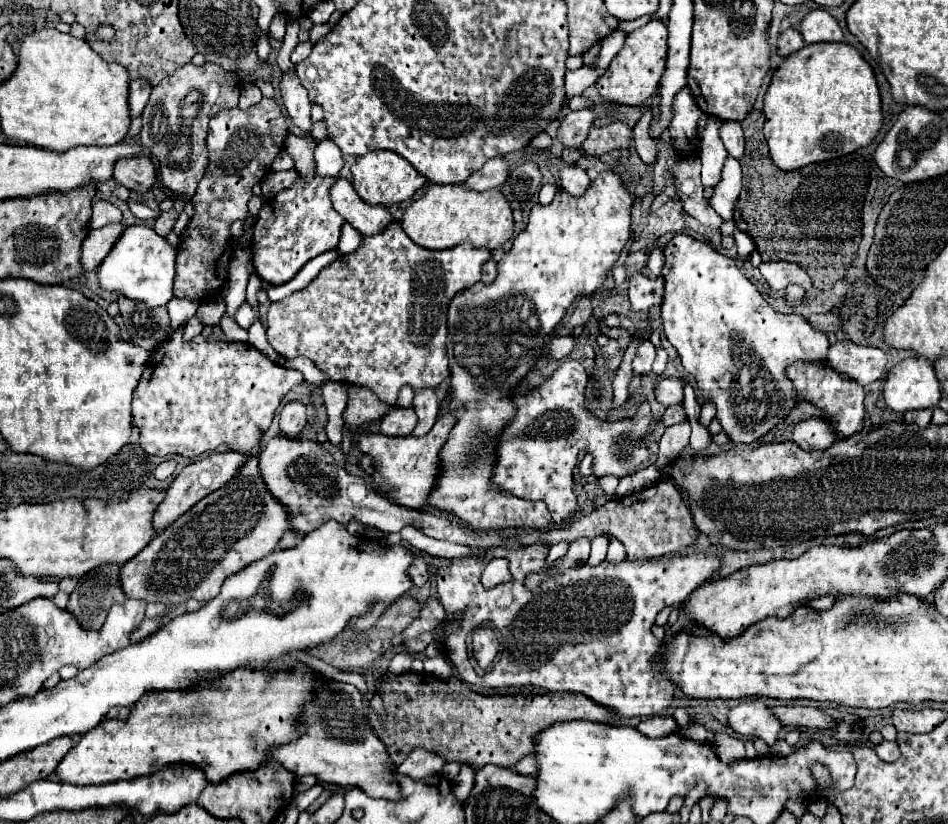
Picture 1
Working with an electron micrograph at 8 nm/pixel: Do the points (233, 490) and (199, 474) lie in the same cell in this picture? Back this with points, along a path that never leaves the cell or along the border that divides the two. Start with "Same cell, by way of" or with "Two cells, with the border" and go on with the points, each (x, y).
Two cells, with the border (197, 504), (206, 495), (217, 491), (221, 486), (226, 485), (228, 481), (231, 481), (237, 470), (243, 465)

